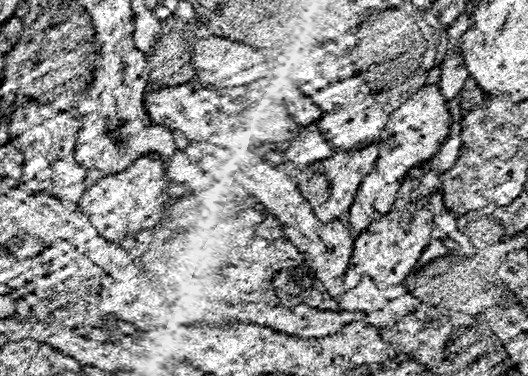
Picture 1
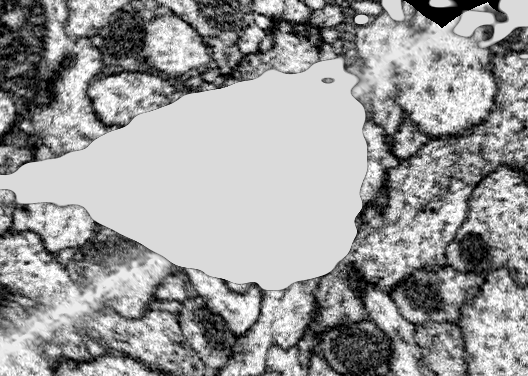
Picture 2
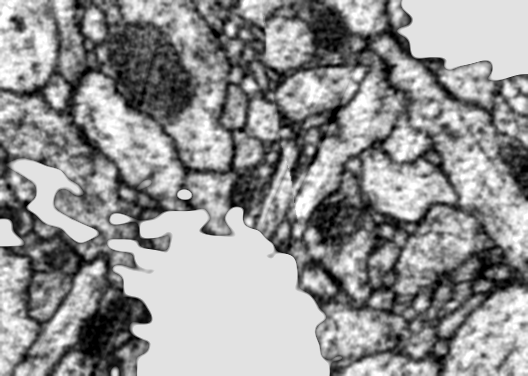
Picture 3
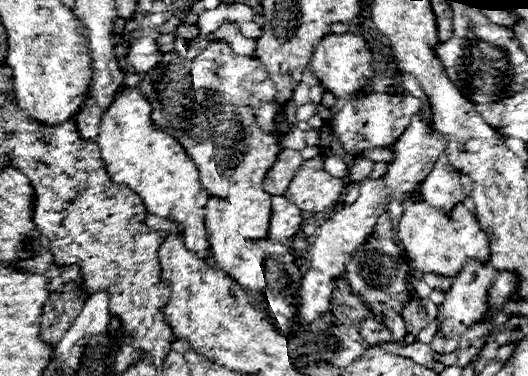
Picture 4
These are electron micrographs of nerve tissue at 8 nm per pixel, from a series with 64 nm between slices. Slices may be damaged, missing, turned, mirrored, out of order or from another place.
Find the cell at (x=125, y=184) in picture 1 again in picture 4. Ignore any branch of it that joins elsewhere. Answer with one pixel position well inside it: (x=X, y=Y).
(x=434, y=243)

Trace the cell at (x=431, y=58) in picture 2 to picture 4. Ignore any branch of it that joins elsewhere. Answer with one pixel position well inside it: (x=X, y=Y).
(x=47, y=55)

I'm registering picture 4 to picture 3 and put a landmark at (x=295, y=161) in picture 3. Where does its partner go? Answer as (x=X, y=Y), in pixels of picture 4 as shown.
(x=331, y=198)

